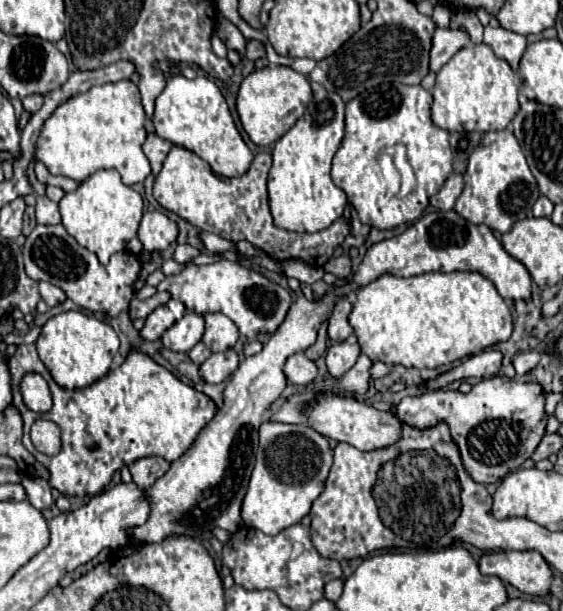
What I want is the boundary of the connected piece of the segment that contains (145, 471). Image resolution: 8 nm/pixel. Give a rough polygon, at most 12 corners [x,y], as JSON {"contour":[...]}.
{"contour":[[159,456],[129,466],[133,482],[149,488],[171,464]]}

